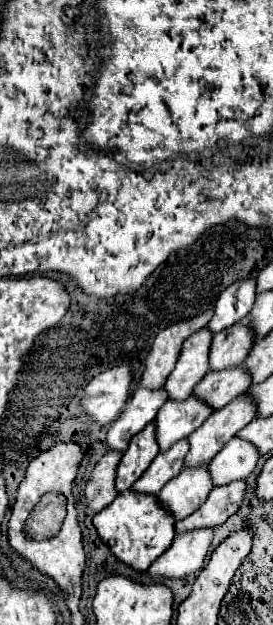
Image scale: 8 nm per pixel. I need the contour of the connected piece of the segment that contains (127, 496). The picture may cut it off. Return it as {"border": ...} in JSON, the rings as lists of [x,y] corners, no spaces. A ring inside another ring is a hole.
{"border":[[[122,491],[118,497],[94,517],[94,527],[104,543],[110,545],[112,553],[134,567],[136,571],[146,571],[170,545],[176,537],[174,531],[174,515],[160,503],[156,495],[150,493],[138,493],[138,491]],[[116,541],[116,545],[114,545]]]}

